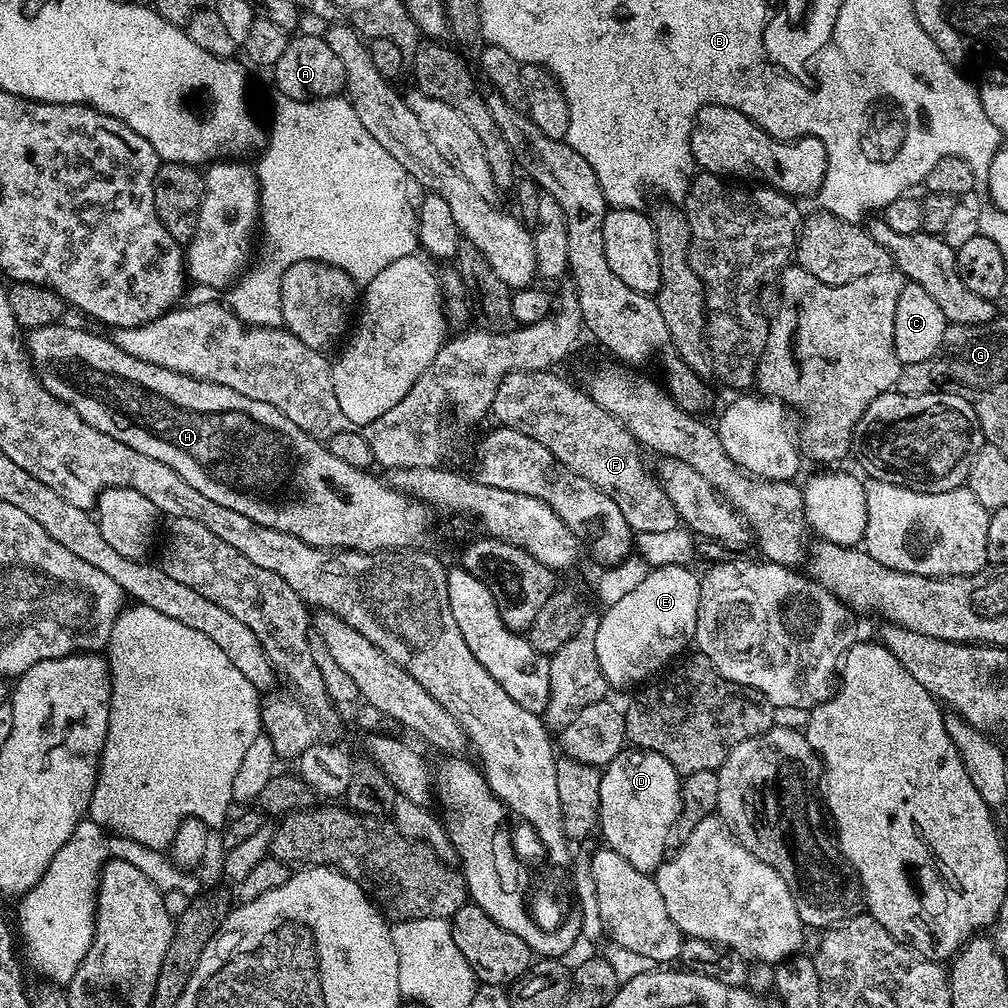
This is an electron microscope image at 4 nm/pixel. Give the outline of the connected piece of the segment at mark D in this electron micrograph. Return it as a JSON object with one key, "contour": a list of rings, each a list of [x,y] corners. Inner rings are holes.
{"contour":[[[625,750],[610,762],[608,767],[600,774],[600,822],[598,825],[599,835],[604,835],[603,843],[612,848],[634,870],[652,874],[664,863],[668,848],[666,846],[666,834],[679,818],[680,810],[680,787],[682,777],[680,773],[662,758],[657,752],[646,752],[643,750]]]}

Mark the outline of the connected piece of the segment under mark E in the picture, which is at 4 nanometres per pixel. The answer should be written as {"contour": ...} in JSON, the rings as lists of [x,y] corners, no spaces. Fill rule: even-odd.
{"contour":[[[682,565],[652,568],[637,589],[609,605],[604,616],[599,617],[595,653],[611,687],[626,688],[649,681],[673,663],[688,644],[691,645],[697,630],[701,598],[701,579],[691,570]]]}

